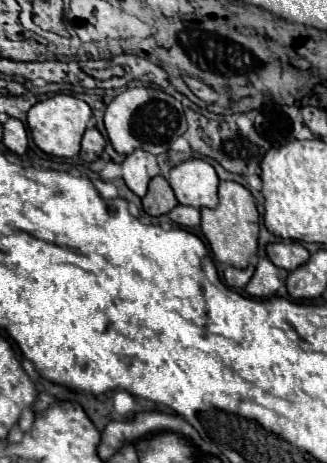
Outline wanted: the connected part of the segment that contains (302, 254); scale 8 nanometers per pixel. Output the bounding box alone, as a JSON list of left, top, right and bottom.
[267,242,309,272]

